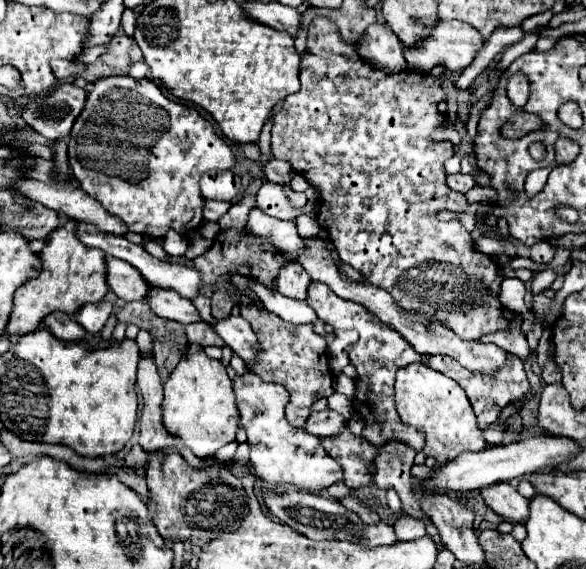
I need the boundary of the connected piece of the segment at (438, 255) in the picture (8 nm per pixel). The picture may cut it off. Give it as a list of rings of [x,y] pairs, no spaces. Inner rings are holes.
[[[315,16],[313,22],[309,24],[307,28],[307,54],[303,56],[301,60],[301,72],[299,72],[299,78],[301,78],[301,90],[297,94],[291,94],[287,96],[275,118],[273,118],[273,128],[271,128],[271,152],[273,152],[273,158],[279,158],[279,160],[287,160],[295,172],[303,174],[307,178],[309,184],[313,184],[315,188],[319,188],[321,192],[321,200],[319,200],[319,214],[317,214],[317,220],[319,224],[329,230],[329,236],[341,256],[341,260],[345,264],[351,264],[355,270],[359,270],[371,284],[377,284],[381,288],[385,288],[395,300],[397,304],[401,304],[401,308],[405,310],[415,310],[415,312],[421,312],[425,316],[437,316],[437,320],[441,320],[447,328],[451,328],[453,332],[457,332],[457,336],[461,336],[463,340],[477,340],[479,336],[483,334],[491,334],[491,332],[497,332],[499,328],[507,328],[507,320],[501,316],[501,306],[497,302],[497,294],[501,290],[501,282],[503,278],[499,276],[499,268],[497,264],[477,252],[473,248],[473,238],[471,234],[463,228],[463,224],[459,220],[449,220],[449,222],[439,222],[437,220],[437,214],[439,210],[449,210],[449,212],[463,212],[469,204],[465,200],[463,194],[459,192],[453,192],[447,184],[445,184],[445,168],[443,168],[443,162],[447,158],[451,158],[455,154],[455,146],[451,142],[431,142],[431,132],[443,124],[445,116],[439,112],[437,104],[439,102],[445,102],[447,96],[441,88],[443,80],[441,78],[435,78],[431,74],[417,74],[417,72],[399,72],[399,74],[385,74],[381,70],[375,70],[371,68],[357,52],[357,46],[355,44],[347,44],[337,26],[329,20],[329,18],[323,18],[323,16]],[[475,298],[479,298],[481,302],[477,304]]]

